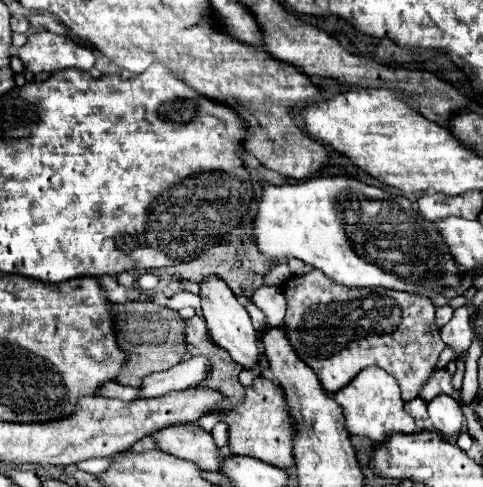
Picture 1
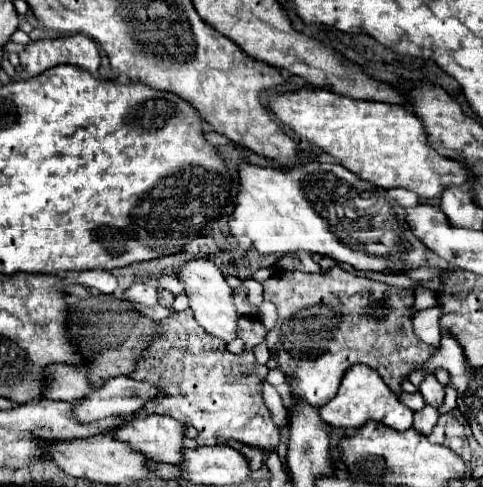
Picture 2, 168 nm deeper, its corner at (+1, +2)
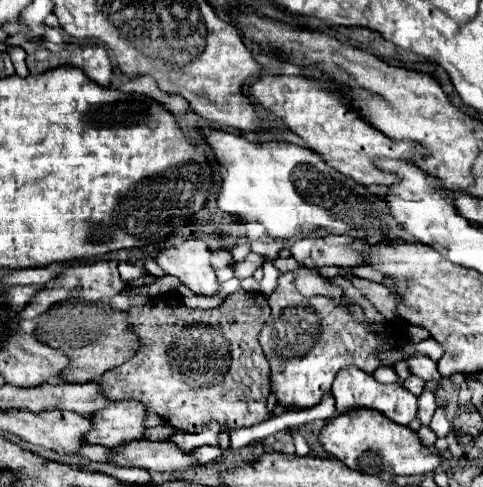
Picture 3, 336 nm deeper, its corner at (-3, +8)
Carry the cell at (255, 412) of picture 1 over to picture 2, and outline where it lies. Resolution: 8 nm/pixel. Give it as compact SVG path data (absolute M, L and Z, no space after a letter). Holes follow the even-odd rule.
M191 310L173 312L169 318L161 320L159 324L163 328L159 338L141 356L141 360L137 362L137 370L131 374L131 378L135 378L135 380L147 380L151 384L157 382L161 386L161 394L153 402L147 402L145 410L149 414L167 414L167 416L173 416L181 424L195 426L199 430L197 442L201 446L217 446L221 440L235 440L239 444L255 446L265 452L275 450L281 440L279 426L273 422L269 408L265 406L261 394L257 392L257 384L259 384L259 380L263 380L267 376L269 368L257 364L257 360L253 356L253 346L265 340L265 334L267 334L265 326L257 318L241 316L239 334L245 340L245 352L241 356L235 356L227 350L225 342L221 342L219 338L201 330L201 326L195 322Z

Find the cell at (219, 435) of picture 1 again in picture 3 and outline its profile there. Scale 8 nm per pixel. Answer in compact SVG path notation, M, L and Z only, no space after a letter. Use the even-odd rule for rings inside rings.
M163 423L156 427L147 428L143 432L143 440L158 441L164 440L167 436L170 436L175 431L175 428L170 424Z

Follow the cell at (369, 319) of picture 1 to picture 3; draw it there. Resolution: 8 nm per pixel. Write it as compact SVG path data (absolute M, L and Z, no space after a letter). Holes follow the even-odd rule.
M285 272L279 276L277 290L267 298L271 306L271 316L265 322L259 344L269 360L269 392L285 408L313 408L321 402L321 396L331 390L335 374L345 366L357 366L367 374L373 374L381 364L375 358L373 350L393 348L395 338L389 334L375 334L371 328L383 328L385 332L391 326L385 318L371 306L371 302L345 278L333 278L331 282L341 286L345 296L363 306L365 318L369 324L357 322L345 308L337 306L325 296L305 298L295 288L295 276Z

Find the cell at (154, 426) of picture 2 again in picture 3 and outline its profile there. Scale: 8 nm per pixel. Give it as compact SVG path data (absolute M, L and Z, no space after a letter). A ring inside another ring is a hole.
M119 400L119 402L109 402L109 408L103 408L97 412L97 416L87 416L93 420L93 432L89 432L89 444L101 444L107 448L119 446L129 440L141 440L143 438L143 418L145 418L145 408L137 400Z

